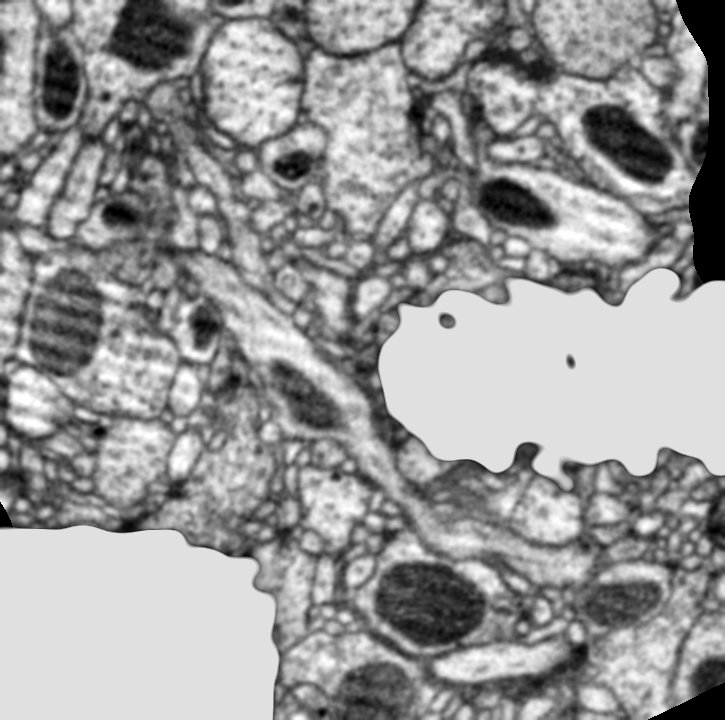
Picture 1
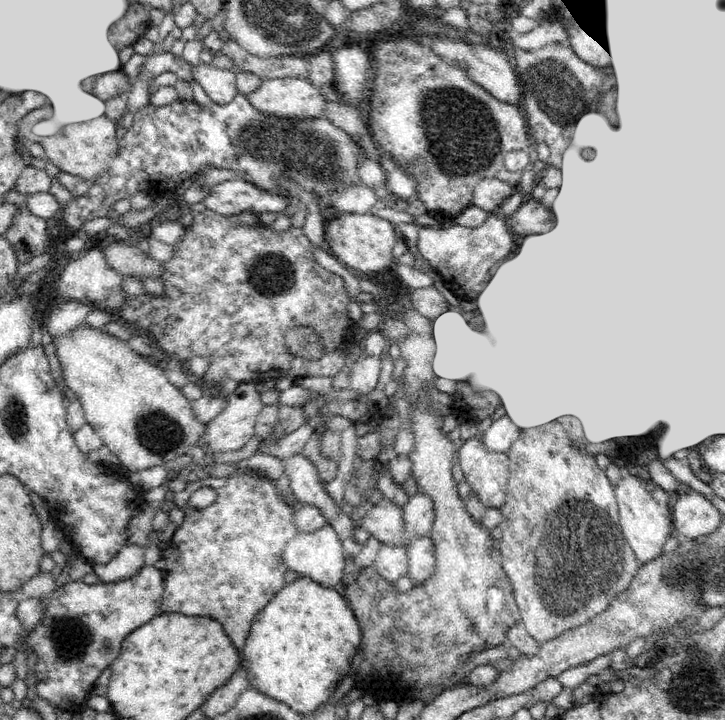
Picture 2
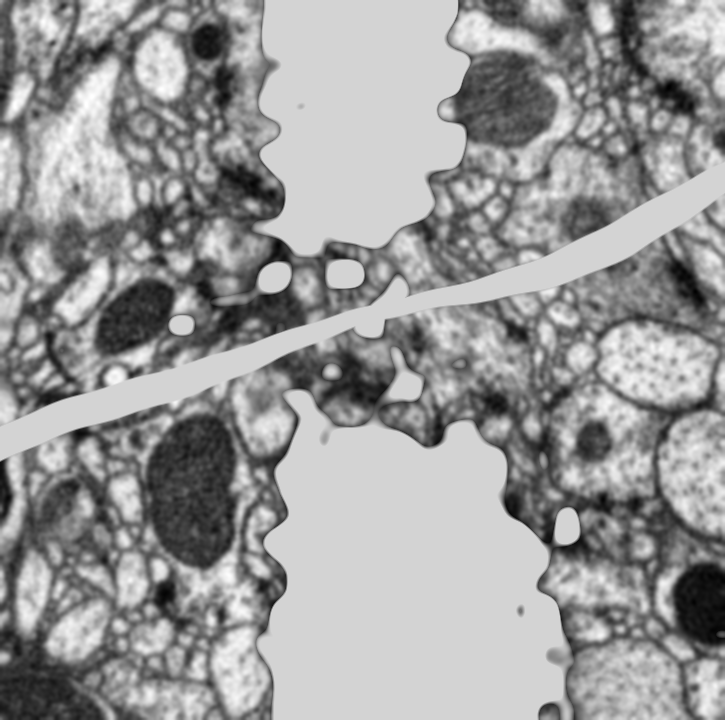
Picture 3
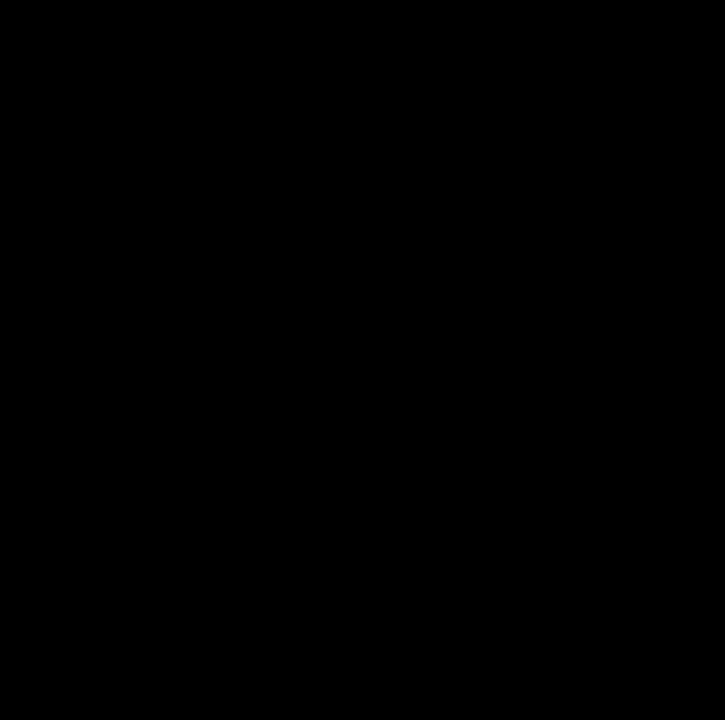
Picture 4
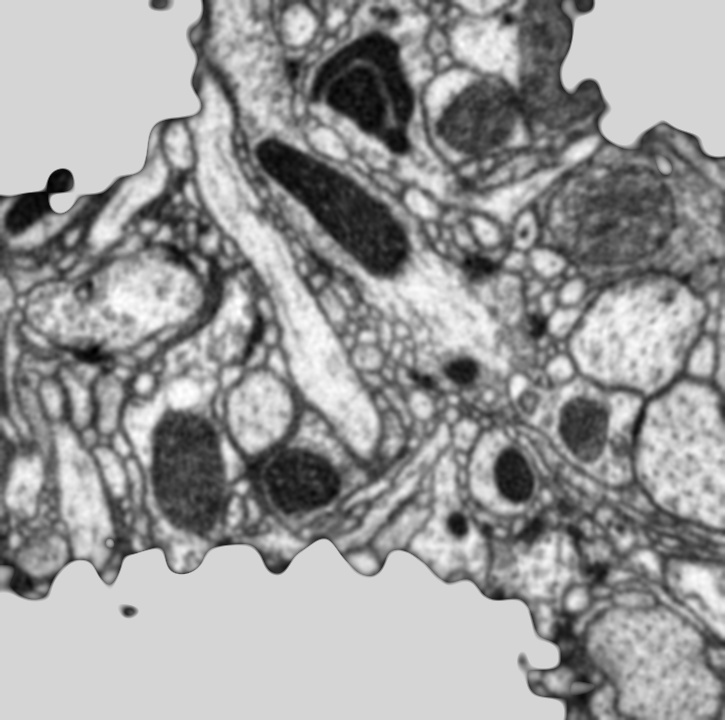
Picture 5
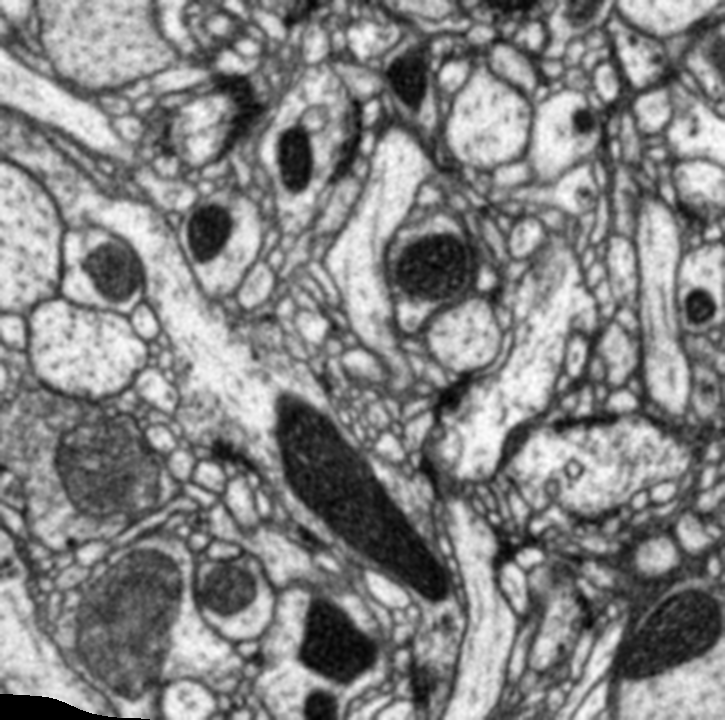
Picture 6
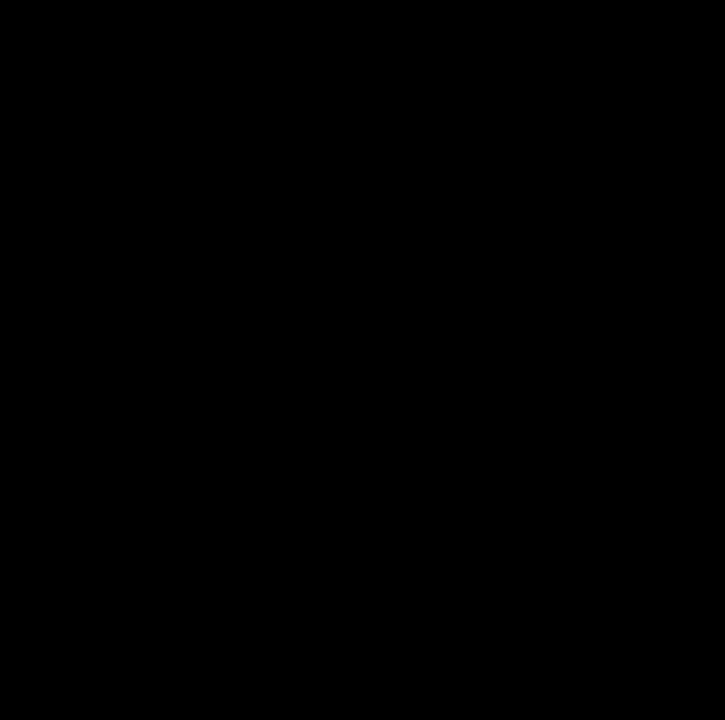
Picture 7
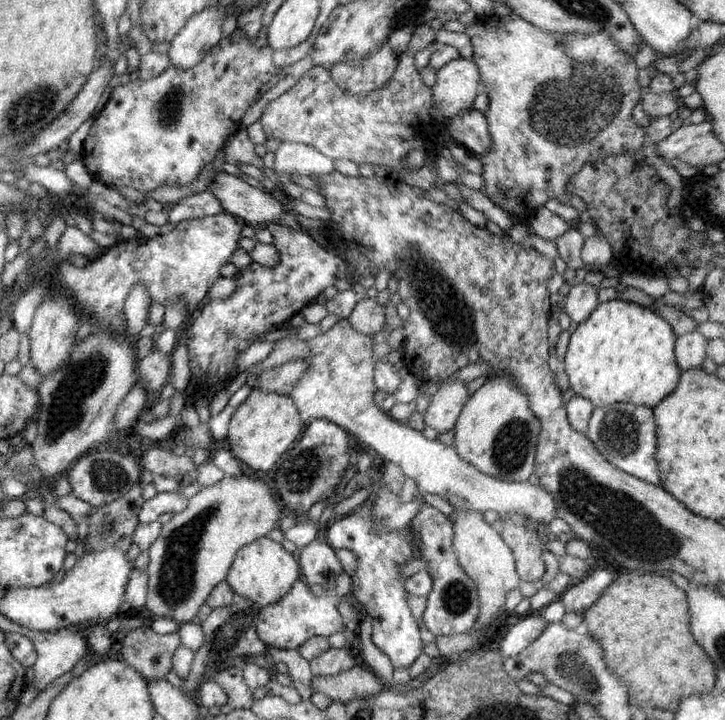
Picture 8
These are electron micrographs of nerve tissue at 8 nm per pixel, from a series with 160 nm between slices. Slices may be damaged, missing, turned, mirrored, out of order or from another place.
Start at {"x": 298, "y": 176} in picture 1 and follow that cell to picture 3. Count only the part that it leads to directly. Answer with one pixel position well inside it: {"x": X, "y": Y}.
{"x": 581, "y": 356}

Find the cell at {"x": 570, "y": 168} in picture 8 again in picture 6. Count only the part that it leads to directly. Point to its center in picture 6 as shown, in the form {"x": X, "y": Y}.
{"x": 132, "y": 625}

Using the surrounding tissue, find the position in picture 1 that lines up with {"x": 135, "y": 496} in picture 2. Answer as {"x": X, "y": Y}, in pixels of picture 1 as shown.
{"x": 471, "y": 125}

